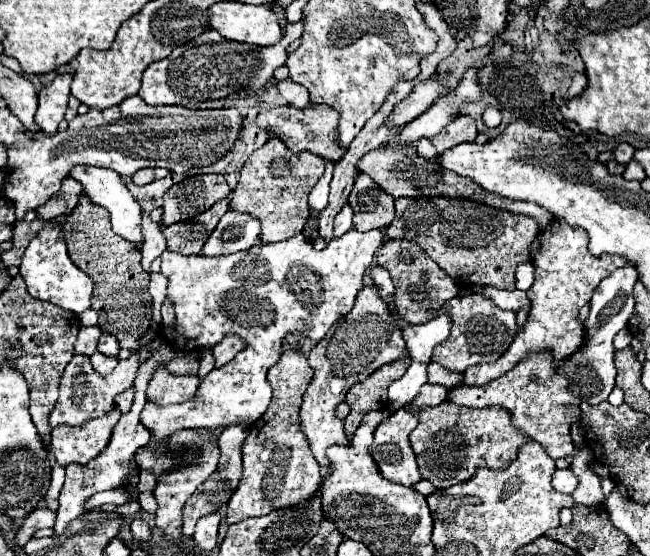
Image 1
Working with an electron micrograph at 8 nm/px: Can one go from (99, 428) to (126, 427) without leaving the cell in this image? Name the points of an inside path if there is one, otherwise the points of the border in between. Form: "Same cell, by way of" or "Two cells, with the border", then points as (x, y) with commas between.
Two cells, with the border (84, 465), (95, 459), (97, 455), (103, 452), (103, 449), (107, 448), (113, 429), (122, 414)

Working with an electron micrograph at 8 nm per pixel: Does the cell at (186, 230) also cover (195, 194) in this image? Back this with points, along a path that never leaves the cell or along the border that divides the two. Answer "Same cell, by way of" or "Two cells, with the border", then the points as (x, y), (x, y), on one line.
Two cells, with the border (162, 226), (191, 220), (197, 217), (197, 215), (201, 215), (203, 211), (210, 209), (215, 203), (229, 199)

